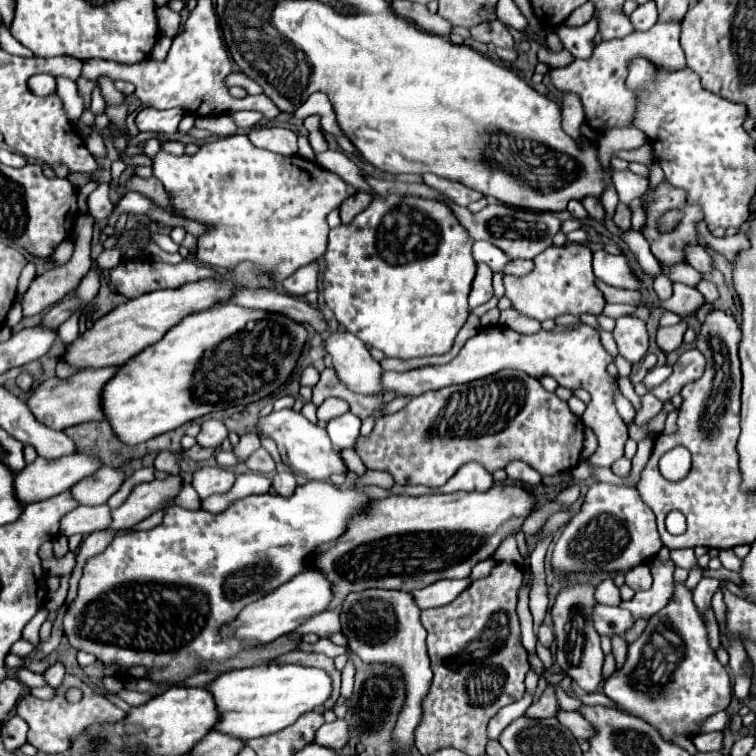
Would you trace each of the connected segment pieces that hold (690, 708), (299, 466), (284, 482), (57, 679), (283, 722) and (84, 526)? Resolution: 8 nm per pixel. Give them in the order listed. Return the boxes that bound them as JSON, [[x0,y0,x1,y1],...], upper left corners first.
[[603,583,733,741],[255,409,347,481],[273,471,297,495],[43,661,65,688],[209,665,333,741],[61,503,111,537]]

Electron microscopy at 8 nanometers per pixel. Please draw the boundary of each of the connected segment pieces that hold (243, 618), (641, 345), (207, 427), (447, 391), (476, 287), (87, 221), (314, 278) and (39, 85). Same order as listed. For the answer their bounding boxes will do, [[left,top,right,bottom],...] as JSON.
[[221,569,333,643],[613,315,647,363],[197,419,227,447],[355,369,581,487],[469,263,493,309],[23,213,95,317],[281,261,319,297],[29,73,55,95]]

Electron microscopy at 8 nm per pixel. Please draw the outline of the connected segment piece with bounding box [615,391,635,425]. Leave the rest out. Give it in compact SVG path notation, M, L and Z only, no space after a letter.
M617 391L617 397L615 397L615 401L617 401L617 411L619 411L619 415L621 415L621 419L629 425L629 423L633 423L633 419L635 419L635 409L633 409L633 405Z

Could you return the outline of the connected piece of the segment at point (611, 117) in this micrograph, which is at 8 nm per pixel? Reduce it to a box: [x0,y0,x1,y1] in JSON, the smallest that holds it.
[549,23,685,133]

